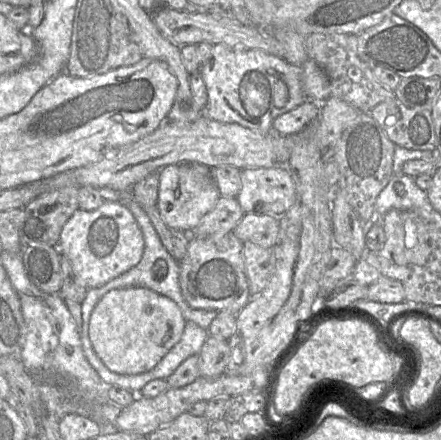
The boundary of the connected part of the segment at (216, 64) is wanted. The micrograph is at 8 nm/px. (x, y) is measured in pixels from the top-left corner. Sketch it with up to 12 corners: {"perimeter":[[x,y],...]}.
{"perimeter":[[213,45],[203,115],[264,134],[331,96],[312,60]]}

